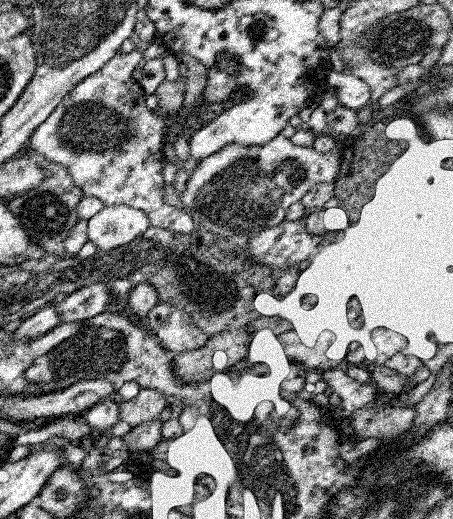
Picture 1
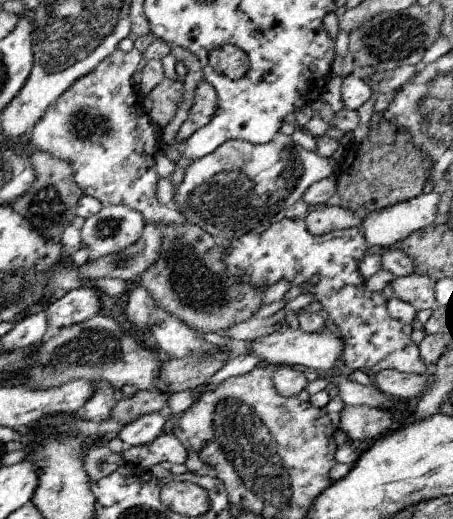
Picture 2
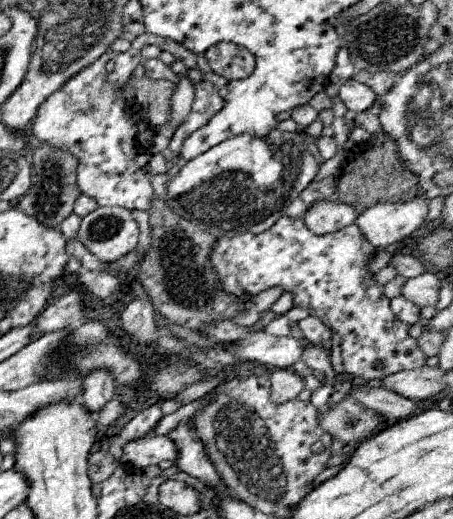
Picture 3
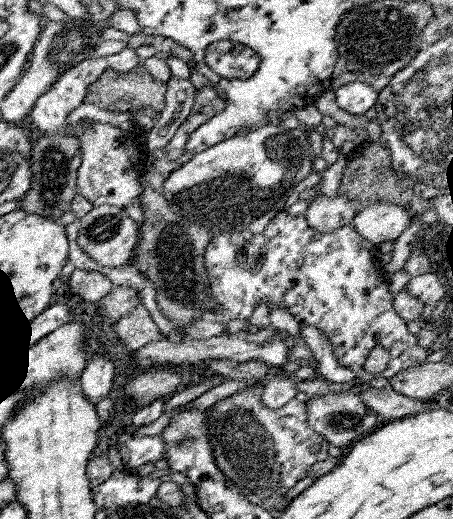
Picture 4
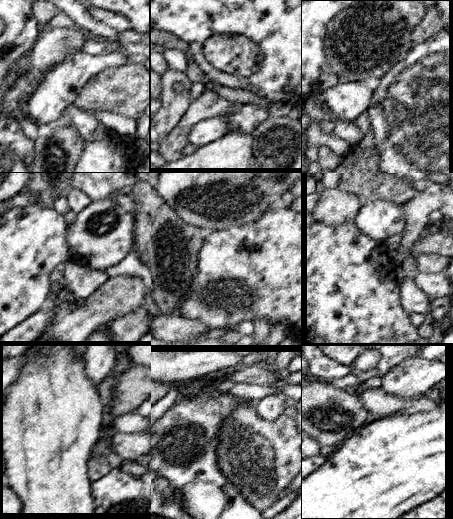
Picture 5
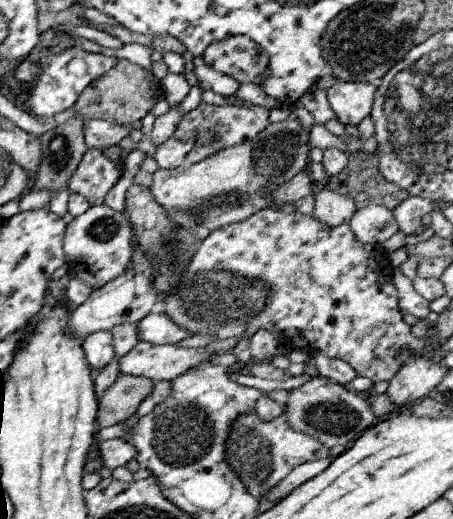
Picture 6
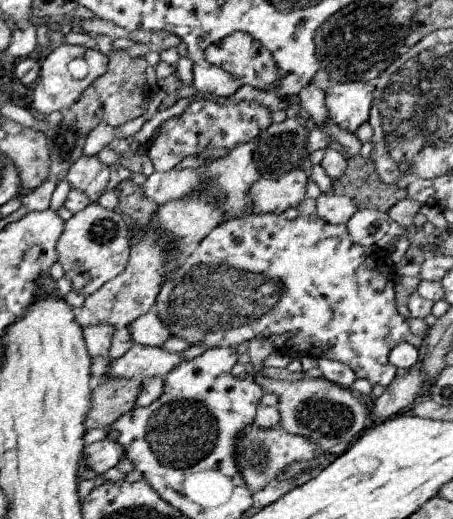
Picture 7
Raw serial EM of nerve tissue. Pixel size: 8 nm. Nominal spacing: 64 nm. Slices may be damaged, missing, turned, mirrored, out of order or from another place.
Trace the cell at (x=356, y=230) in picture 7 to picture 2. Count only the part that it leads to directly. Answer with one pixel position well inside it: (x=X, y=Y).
(x=382, y=227)

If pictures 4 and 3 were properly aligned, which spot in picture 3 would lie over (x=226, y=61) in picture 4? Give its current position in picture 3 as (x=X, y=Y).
(x=226, y=61)

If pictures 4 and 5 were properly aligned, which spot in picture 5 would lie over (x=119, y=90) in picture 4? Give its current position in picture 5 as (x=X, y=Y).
(x=117, y=89)

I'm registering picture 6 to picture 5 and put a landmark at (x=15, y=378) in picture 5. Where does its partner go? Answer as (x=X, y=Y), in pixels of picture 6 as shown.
(x=13, y=384)

